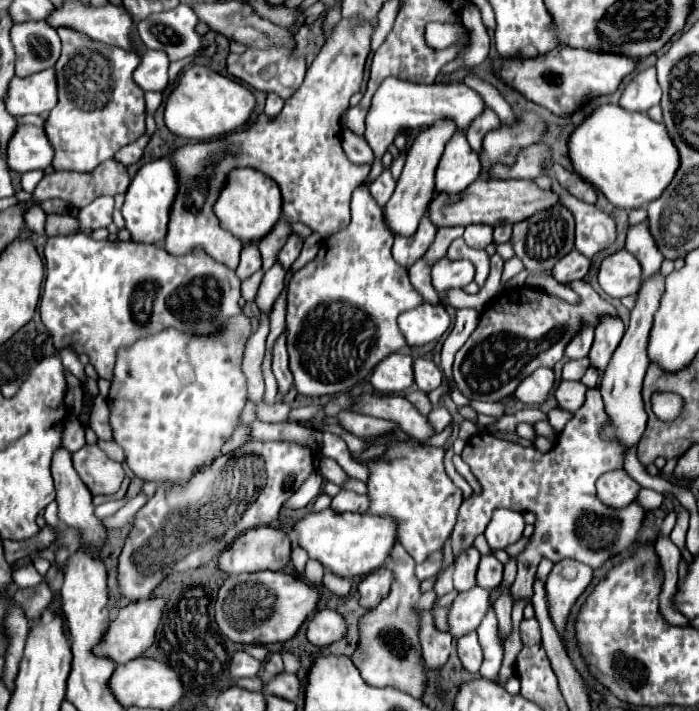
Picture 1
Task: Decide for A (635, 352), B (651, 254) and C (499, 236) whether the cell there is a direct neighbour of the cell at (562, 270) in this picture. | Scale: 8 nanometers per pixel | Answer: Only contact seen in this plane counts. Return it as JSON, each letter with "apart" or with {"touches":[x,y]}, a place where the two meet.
{"A":"apart","B":"apart","C":"apart"}

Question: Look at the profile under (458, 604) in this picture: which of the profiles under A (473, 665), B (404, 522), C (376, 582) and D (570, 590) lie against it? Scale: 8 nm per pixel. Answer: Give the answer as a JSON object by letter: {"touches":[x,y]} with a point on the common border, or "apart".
{"A":{"touches":[466,634]},"B":"apart","C":"apart","D":"apart"}

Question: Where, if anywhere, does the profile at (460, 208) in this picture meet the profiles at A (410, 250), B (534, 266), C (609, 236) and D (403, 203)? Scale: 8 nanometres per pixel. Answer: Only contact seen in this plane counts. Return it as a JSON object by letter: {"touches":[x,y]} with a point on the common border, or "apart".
{"A":{"touches":[431,220]},"B":{"touches":[535,212]},"C":{"touches":[556,193]},"D":{"touches":[429,203]}}

